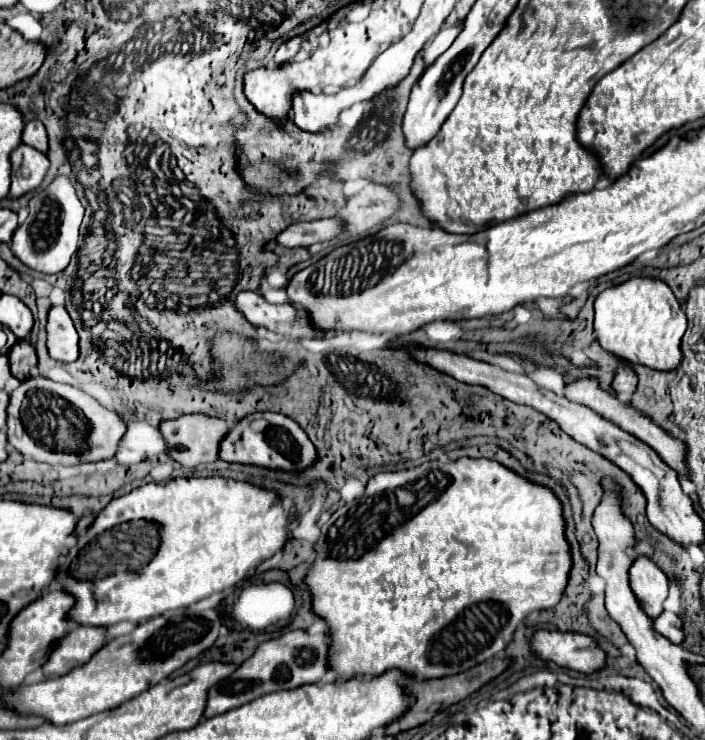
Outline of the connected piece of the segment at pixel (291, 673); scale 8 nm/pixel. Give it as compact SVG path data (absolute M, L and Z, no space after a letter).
M295 629L277 639L261 643L257 651L247 661L243 661L233 675L223 679L217 687L209 689L205 719L251 703L253 699L263 697L267 693L295 689L305 683L319 683L329 673L329 645L331 645L329 633L311 635L305 629Z

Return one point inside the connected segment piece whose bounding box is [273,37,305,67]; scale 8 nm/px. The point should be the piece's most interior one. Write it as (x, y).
(287, 51)

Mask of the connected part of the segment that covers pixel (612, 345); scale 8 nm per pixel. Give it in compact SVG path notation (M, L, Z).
M633 277L607 287L594 302L594 330L603 349L653 369L675 369L681 361L681 337L687 329L687 315L665 281L653 277Z

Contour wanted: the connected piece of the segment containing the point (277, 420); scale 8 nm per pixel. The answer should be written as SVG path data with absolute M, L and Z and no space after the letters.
M253 413L243 419L239 419L225 439L221 439L219 457L223 461L231 463L251 463L261 467L273 467L273 469L285 469L285 471L299 471L309 467L317 459L317 451L305 431L295 423L291 417L285 417L281 413Z

